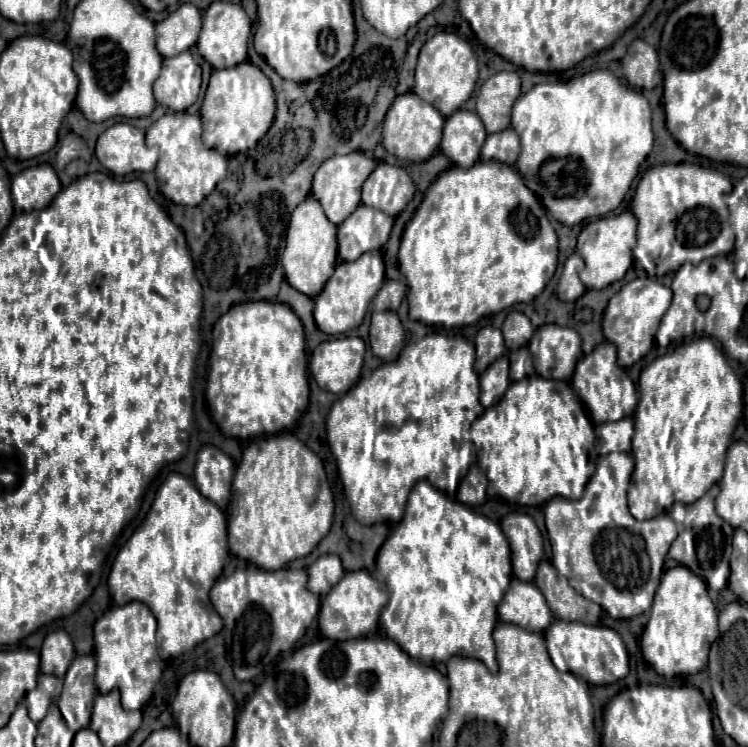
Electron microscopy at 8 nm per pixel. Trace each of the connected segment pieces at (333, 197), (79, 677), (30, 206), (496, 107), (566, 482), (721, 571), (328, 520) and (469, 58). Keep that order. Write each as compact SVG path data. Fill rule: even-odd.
M348 153L348 155L334 155L326 159L320 169L314 175L314 185L312 185L312 195L320 201L326 217L334 223L340 225L358 205L360 205L360 189L362 183L368 179L372 169L376 167L376 159L366 155L366 153Z
M78 655L74 663L68 667L64 689L57 706L72 731L88 727L92 703L98 695L98 689L94 685L94 673L96 661L92 655Z
M50 165L24 169L12 177L12 200L16 212L42 211L62 189L56 171Z
M514 71L492 75L478 91L476 113L488 133L510 127L512 105L520 95L520 77Z
M532 375L512 383L502 401L492 405L492 409L486 409L484 415L472 423L470 439L478 449L478 465L488 478L487 496L498 496L518 505L542 505L552 497L580 499L596 469L598 455L594 451L594 427L566 381L548 381Z
M712 485L698 501L690 504L676 502L666 515L676 523L676 526L681 526L678 539L670 546L668 557L692 569L692 573L702 577L710 589L720 591L726 587L730 575L728 561L732 553L732 527L716 515L714 511L716 495L718 495L718 485Z
M290 433L254 439L242 455L232 483L232 505L228 507L228 545L230 551L260 569L282 569L286 563L306 557L330 531L334 517L334 497L326 481L326 471L316 453Z
M436 33L420 49L416 65L416 85L412 91L420 99L434 105L444 117L448 117L470 99L476 87L476 79L478 79L478 61L470 43L454 33Z

